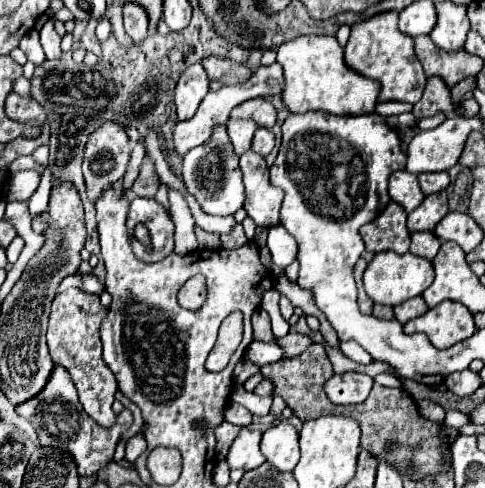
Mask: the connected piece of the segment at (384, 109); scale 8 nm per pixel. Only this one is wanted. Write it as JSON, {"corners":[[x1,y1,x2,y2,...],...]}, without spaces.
{"corners":[[384,101,384,103,378,103,376,105,376,113,378,115,398,115,398,113,404,113,404,111,410,111,412,105,410,103,402,103,402,101]]}

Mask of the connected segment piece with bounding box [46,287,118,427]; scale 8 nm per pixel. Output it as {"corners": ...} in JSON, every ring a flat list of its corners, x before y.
{"corners":[[66,289,52,301,50,321,48,321,48,349,54,363,68,369,84,411,98,421,102,427,112,427,116,423,116,413,112,411,114,393,118,389,116,377,110,367,102,359,102,341,100,341,100,325,108,315,108,307,100,303,100,297,94,293,86,293,84,289]]}

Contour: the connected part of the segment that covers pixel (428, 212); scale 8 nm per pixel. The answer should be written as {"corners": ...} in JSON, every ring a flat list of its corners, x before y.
{"corners":[[446,191,428,195,420,207,408,213,408,229,410,231,430,231,436,223,448,213,448,197]]}

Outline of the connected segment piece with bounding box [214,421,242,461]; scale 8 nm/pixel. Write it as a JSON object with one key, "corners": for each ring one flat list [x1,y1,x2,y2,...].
{"corners":[[224,421,220,427,214,430,216,436,215,455,218,461,222,461,222,459,226,457,226,453,228,453,228,449,230,449,232,441,234,441,236,435,240,433,240,429,242,429,240,425,232,425,232,423]]}

